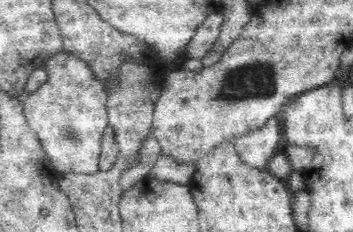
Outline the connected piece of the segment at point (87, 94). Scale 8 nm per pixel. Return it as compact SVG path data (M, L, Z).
M62 49L47 58L43 64L47 71L47 82L35 92L23 99L23 112L31 130L39 138L39 142L50 160L51 166L61 174L76 172L77 174L95 174L99 170L99 157L102 141L109 125L107 110L107 90L102 82L94 77L91 69L78 56Z

